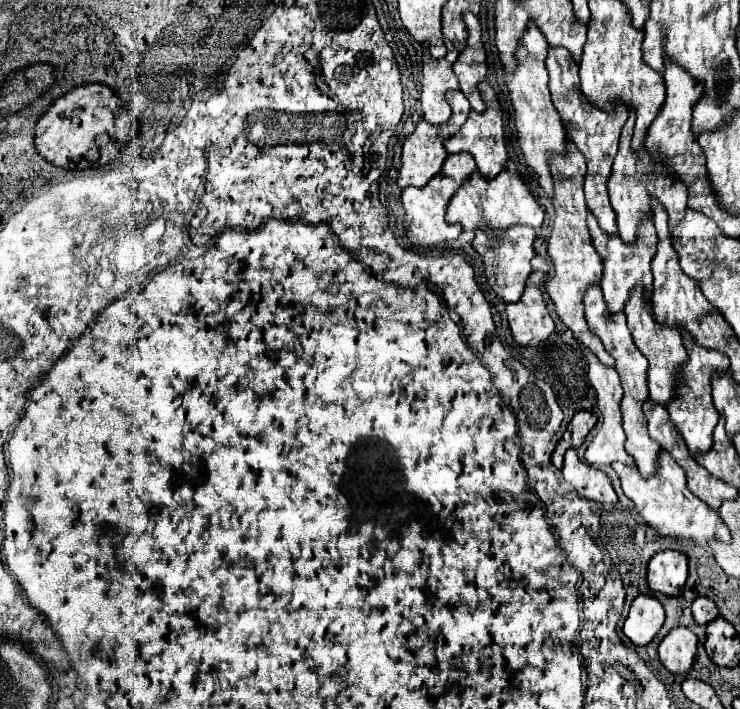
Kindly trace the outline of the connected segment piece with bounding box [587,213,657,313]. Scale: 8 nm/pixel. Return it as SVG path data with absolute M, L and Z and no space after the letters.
M589 213L587 217L587 225L589 225L589 233L593 239L593 245L597 249L597 253L603 257L603 279L601 279L601 291L607 303L607 309L611 313L621 313L625 309L625 303L629 301L629 295L633 291L635 285L643 285L645 289L645 301L651 295L651 259L655 255L655 247L657 247L657 233L651 221L645 221L639 231L637 231L637 239L633 245L625 245L617 235L607 235L599 229L597 219Z

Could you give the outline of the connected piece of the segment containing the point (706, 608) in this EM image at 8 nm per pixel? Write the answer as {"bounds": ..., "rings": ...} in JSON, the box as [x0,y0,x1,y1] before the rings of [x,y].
{"bounds":[693,597,719,625],"rings":[[[697,597],[693,601],[693,619],[697,621],[697,625],[707,625],[715,617],[719,617],[719,609],[715,607],[715,603],[711,599]]]}

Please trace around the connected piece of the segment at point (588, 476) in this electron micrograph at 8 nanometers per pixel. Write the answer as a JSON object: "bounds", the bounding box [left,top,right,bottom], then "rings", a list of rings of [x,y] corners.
{"bounds":[561,449,617,503],"rings":[[[569,449],[565,453],[565,463],[563,463],[561,471],[563,471],[565,481],[573,489],[581,489],[581,497],[599,501],[599,503],[615,503],[617,501],[617,495],[611,487],[609,477],[603,471],[583,463],[577,457],[575,449]]]}

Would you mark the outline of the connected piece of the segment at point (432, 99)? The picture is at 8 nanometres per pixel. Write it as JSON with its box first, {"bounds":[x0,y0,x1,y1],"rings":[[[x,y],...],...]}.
{"bounds":[421,41,459,125],"rings":[[[451,41],[445,43],[447,55],[443,59],[433,59],[429,49],[425,47],[423,55],[423,91],[421,91],[421,107],[425,113],[425,121],[431,125],[443,125],[451,117],[451,107],[445,101],[445,93],[449,89],[459,89],[457,77],[453,73],[453,63],[459,55]]]}

